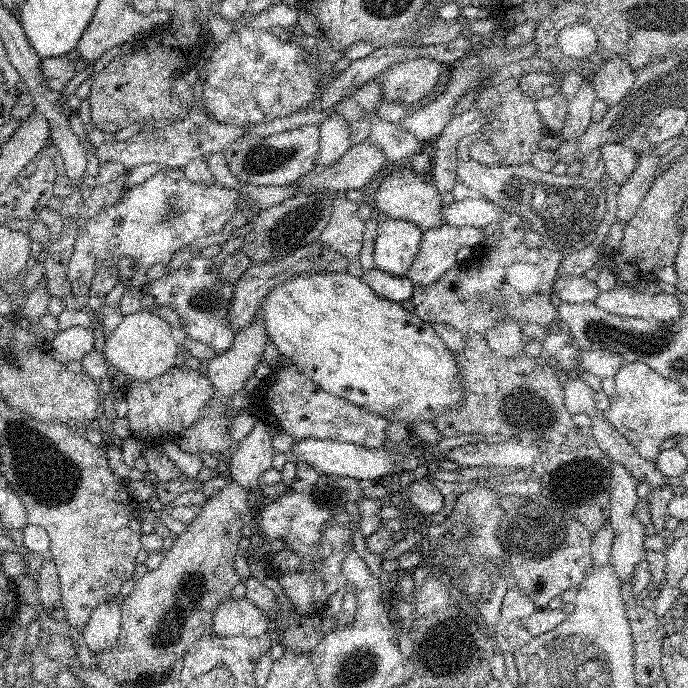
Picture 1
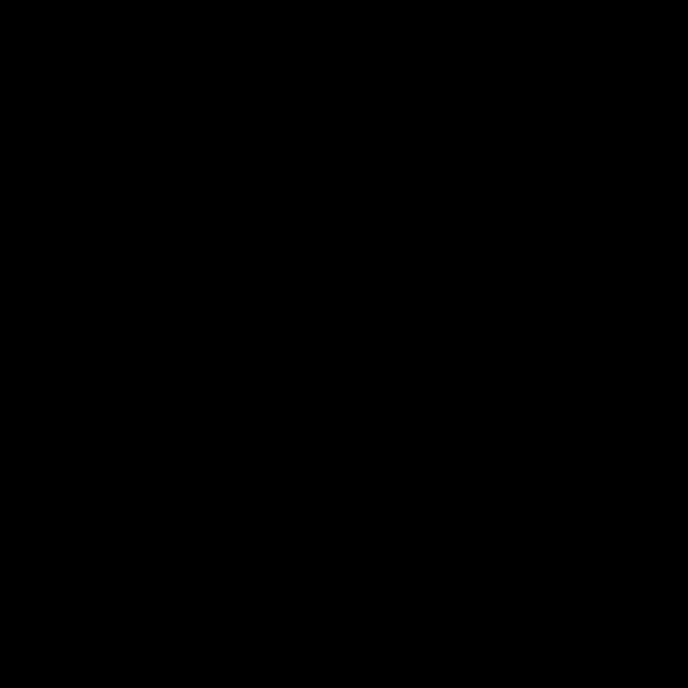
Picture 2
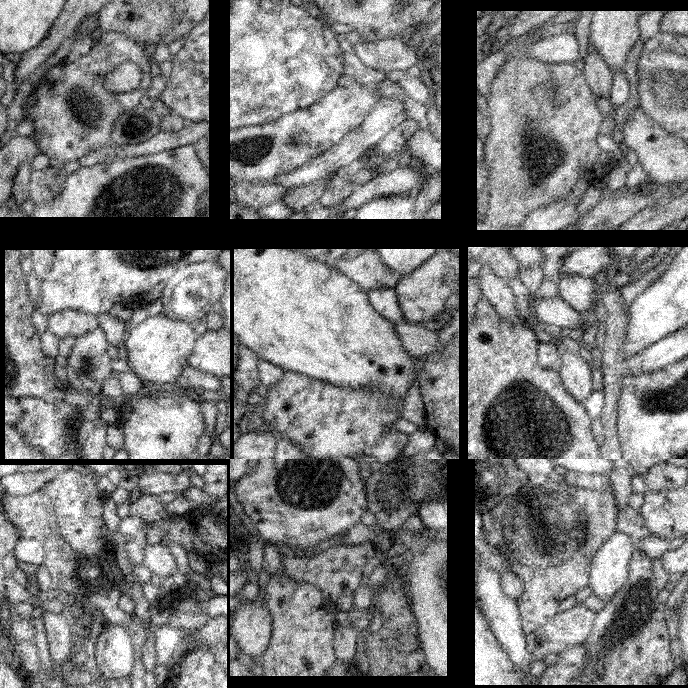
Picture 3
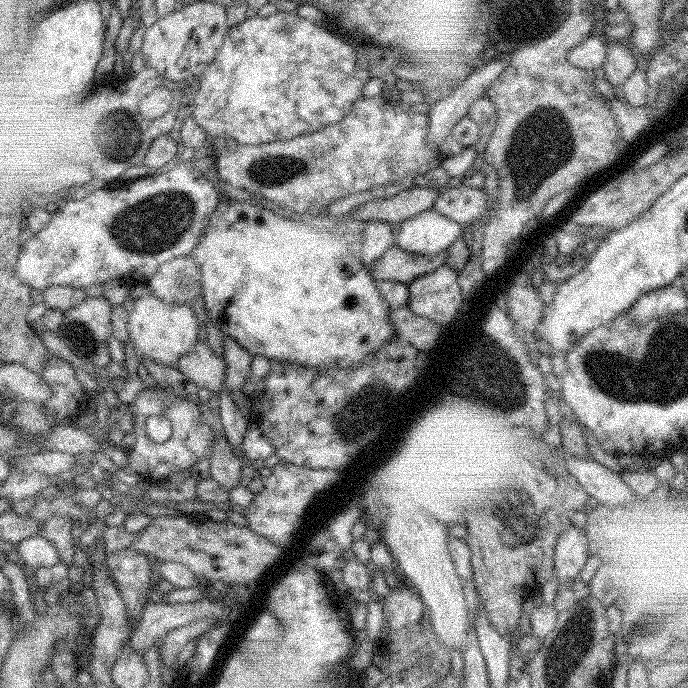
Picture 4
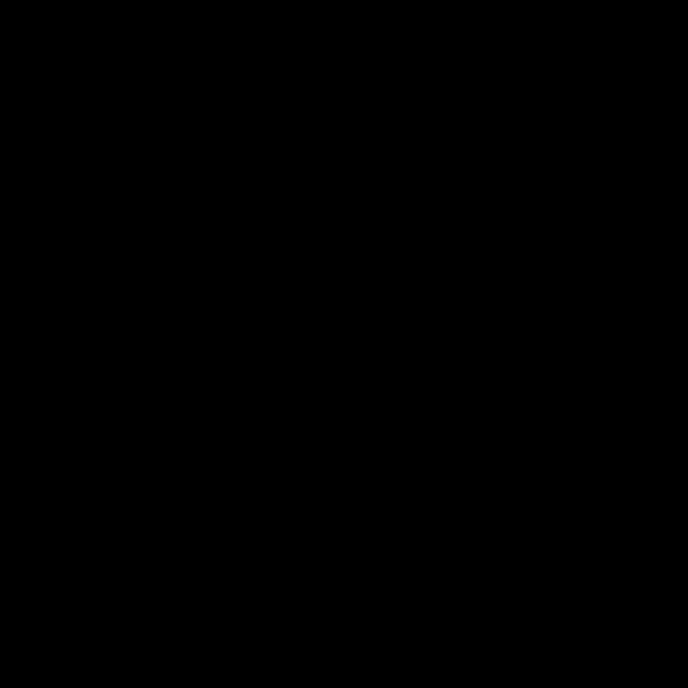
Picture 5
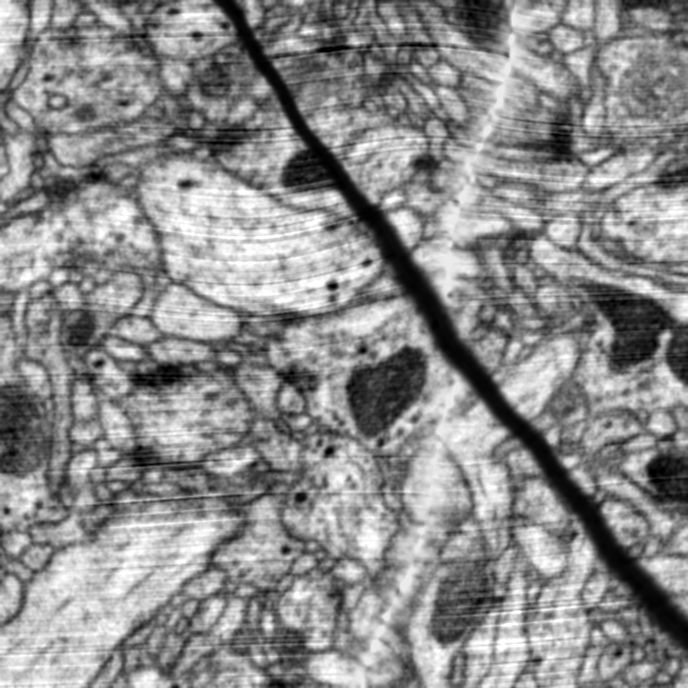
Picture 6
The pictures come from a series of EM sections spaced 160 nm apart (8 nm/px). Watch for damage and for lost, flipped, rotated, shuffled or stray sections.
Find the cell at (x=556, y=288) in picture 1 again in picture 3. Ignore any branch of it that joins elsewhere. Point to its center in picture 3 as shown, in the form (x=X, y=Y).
(x=576, y=290)

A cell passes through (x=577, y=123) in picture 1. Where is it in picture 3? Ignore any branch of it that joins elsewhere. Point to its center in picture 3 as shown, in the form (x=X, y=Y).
(x=597, y=73)

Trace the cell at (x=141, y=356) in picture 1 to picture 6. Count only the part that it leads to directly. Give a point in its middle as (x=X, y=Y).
(x=184, y=315)

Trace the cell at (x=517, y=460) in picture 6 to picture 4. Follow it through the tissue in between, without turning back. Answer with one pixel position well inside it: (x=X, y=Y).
(x=509, y=508)

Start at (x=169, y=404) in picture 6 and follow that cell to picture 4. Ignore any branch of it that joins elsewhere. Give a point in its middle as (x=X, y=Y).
(x=192, y=438)

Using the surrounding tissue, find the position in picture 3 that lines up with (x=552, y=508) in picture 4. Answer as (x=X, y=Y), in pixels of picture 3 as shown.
(x=594, y=512)

